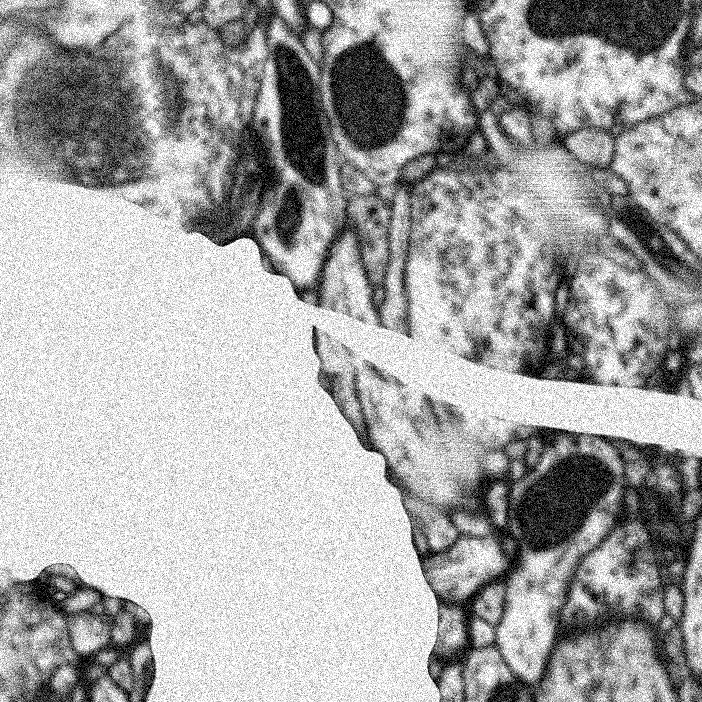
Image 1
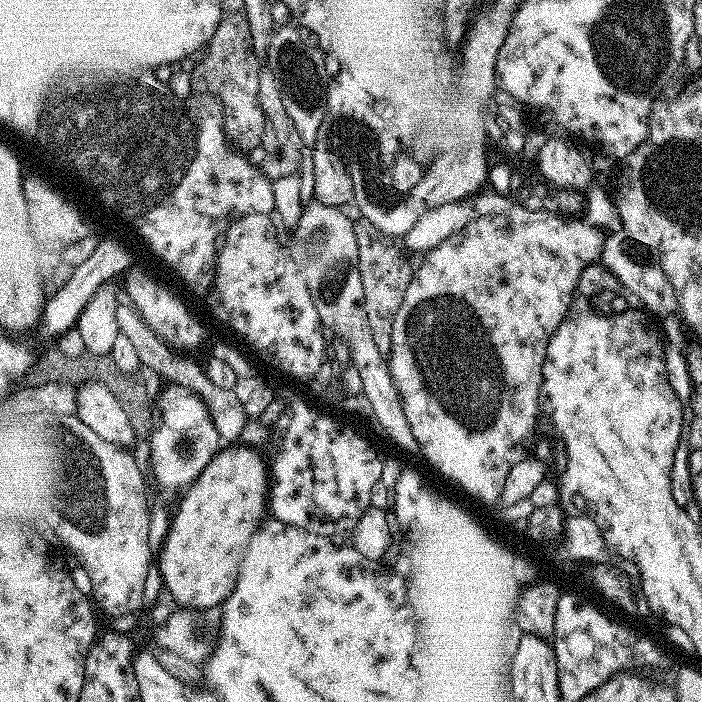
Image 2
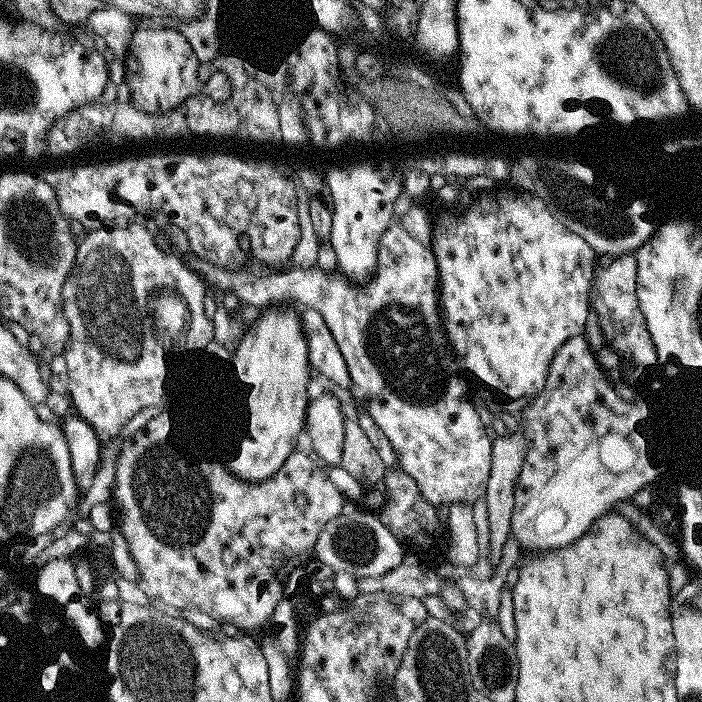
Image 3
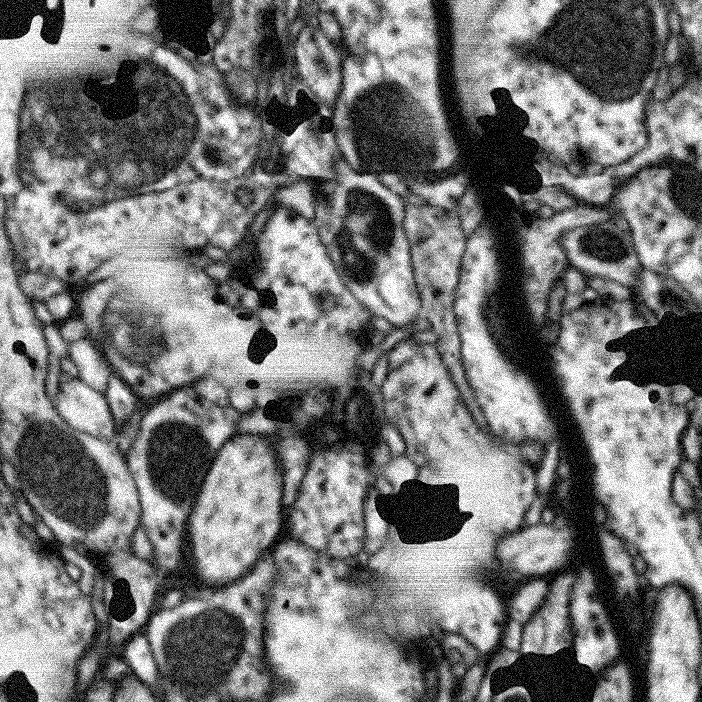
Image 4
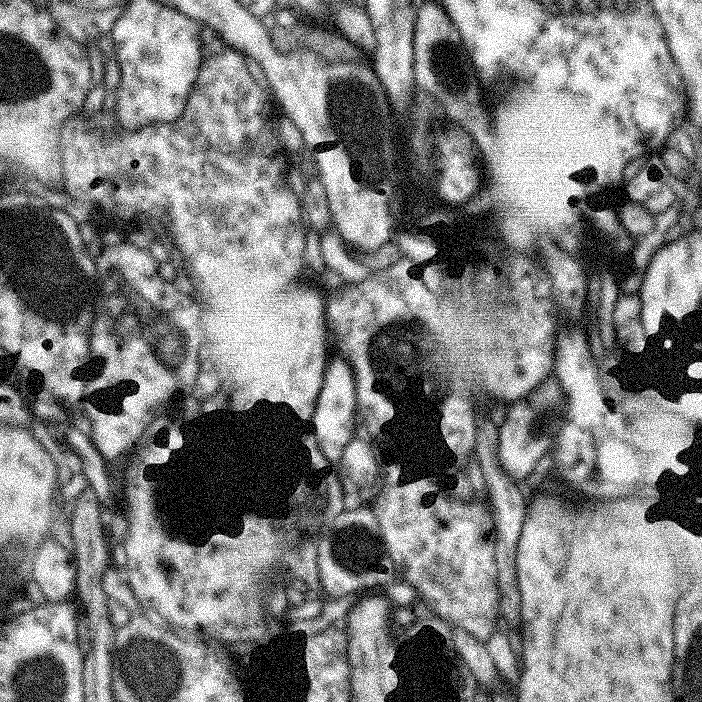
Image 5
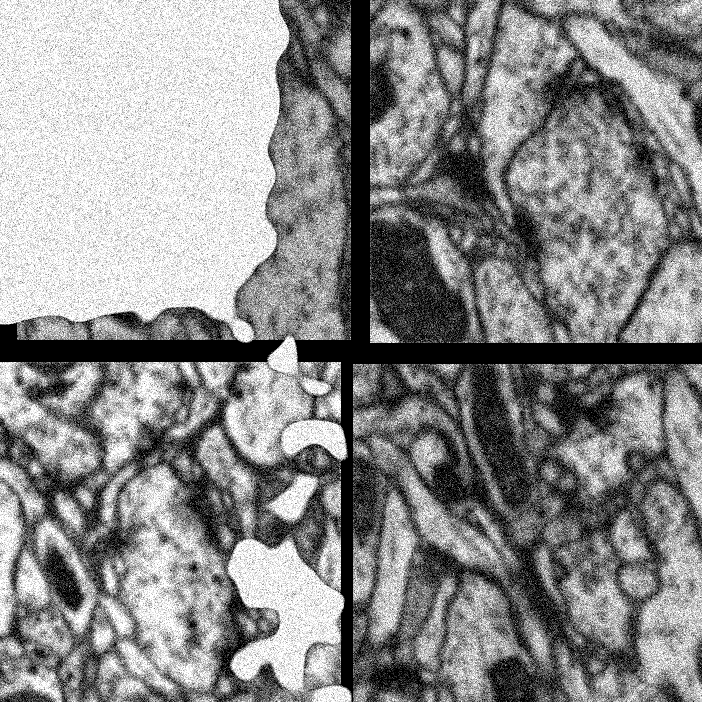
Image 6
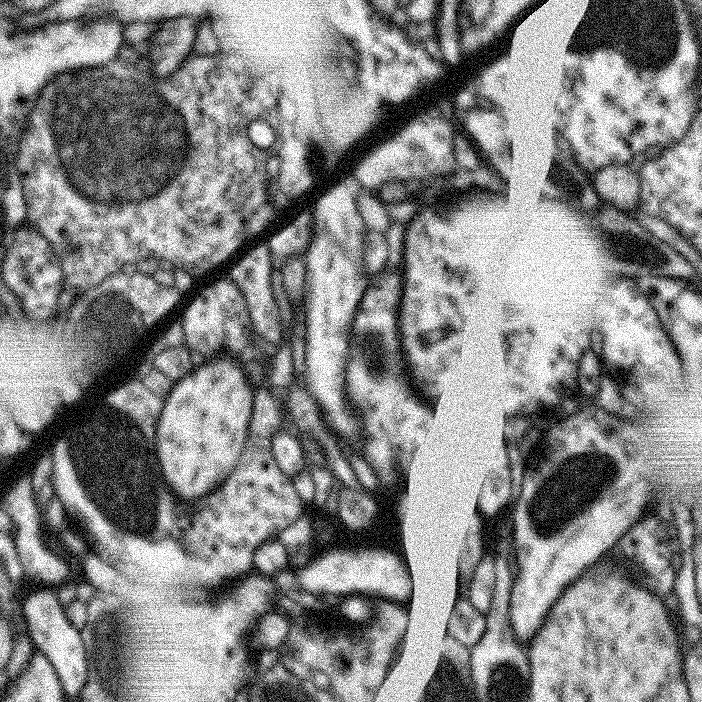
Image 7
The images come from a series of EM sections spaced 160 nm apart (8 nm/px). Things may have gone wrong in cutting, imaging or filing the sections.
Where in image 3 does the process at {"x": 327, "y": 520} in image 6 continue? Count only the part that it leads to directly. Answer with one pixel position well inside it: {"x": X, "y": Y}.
{"x": 356, "y": 543}

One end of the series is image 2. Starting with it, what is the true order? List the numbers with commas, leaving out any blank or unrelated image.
2, 4, 1, 7, 3, 5, 6

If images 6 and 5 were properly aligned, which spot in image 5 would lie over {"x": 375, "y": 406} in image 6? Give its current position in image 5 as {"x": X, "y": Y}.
{"x": 378, "y": 17}

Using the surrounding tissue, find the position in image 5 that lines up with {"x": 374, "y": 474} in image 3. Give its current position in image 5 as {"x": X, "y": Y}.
{"x": 374, "y": 480}

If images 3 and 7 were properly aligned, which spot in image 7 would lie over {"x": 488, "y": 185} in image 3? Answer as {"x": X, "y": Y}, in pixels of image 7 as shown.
{"x": 466, "y": 204}

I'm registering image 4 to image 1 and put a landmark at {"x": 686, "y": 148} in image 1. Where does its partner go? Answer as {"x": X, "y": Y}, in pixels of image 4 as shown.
{"x": 695, "y": 188}

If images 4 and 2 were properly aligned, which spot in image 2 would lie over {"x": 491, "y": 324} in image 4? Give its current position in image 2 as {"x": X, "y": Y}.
{"x": 435, "y": 357}

